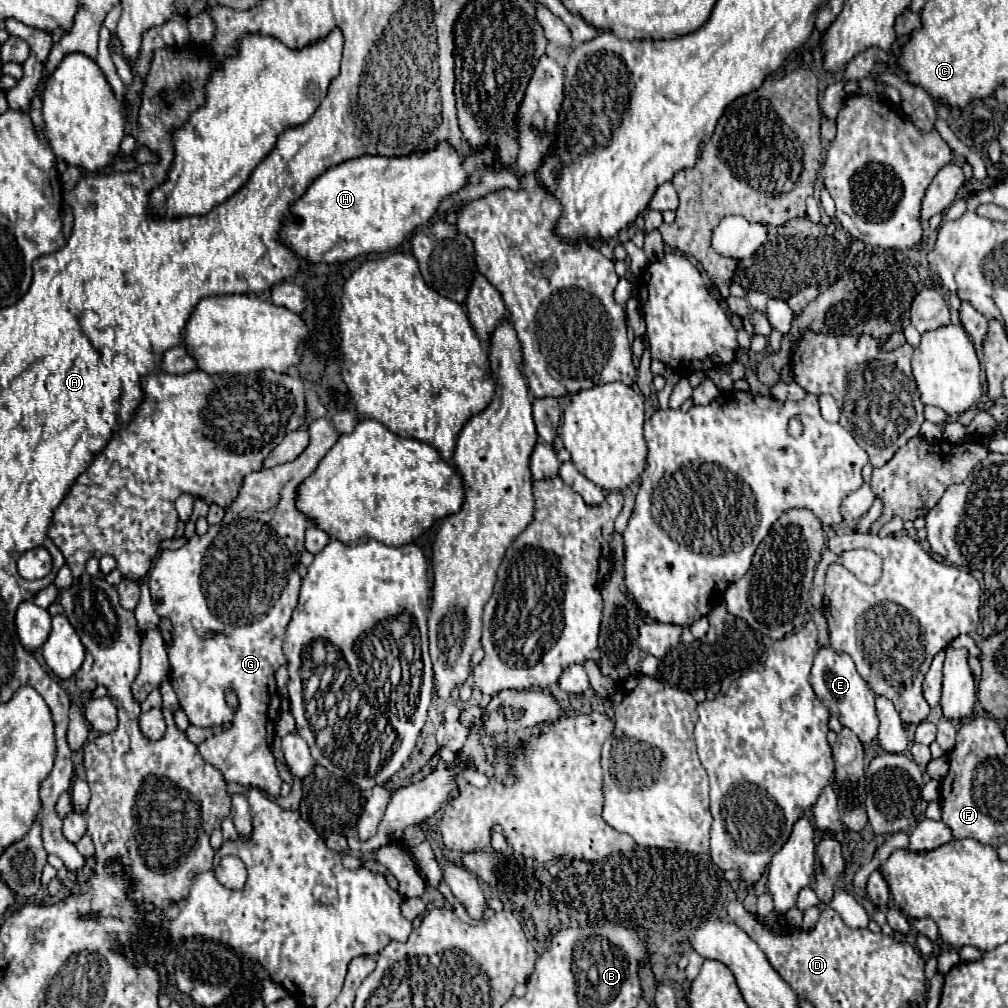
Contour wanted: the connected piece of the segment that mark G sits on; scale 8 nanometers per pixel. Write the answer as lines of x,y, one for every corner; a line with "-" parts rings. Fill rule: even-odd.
319,418
319,420
313,420
307,428
309,432
309,446
293,460
293,462
287,462
287,464
279,464
279,466
273,466
269,470
257,470
255,474
247,474
243,478
243,486
237,494
237,498
233,500
233,504
227,508
227,514
223,518
221,524
215,524
215,526
209,526
207,534
199,536
195,534
183,548
179,550
163,550
153,566
153,570
149,572
149,586
151,586
151,598
153,598
153,606
155,606
155,612
163,618
169,618
171,624
173,624
173,638
171,642
167,644
167,654
169,654
169,664
171,664
171,686
179,698
179,704
183,708
183,712
187,714
189,722
193,726
215,726
215,724
231,724
229,728
225,728
221,734
219,734
219,740
205,740
203,744
199,744
199,752
201,756
205,758
205,762
213,764
225,778
225,782
237,782
241,786
253,786
253,788
259,788
263,792
267,792
269,796
277,798
279,796
279,788
281,788
281,778
277,774
277,768
275,768
275,758
271,754
271,742
273,742
273,736
275,736
275,728
271,722
275,722
275,718
279,716
279,696
277,696
277,684
275,684
275,670
279,666
285,664
285,656
283,656
283,650
281,650
281,644
283,644
283,636
285,636
285,630
287,630
287,624
291,620
291,614
297,606
297,596
299,596
299,588
301,588
301,576
297,574
297,566
299,564
299,554
301,554
301,546
303,546
303,540
305,540
305,530
307,530
307,524
309,520
295,508
295,496
297,496
297,488
299,484
313,474
313,470
317,468
319,460
329,452
329,448
337,442
339,434
335,434
335,430
331,430
331,424
327,422
327,418
-
227,568
237,568
237,576
233,578
233,570
229,570
229,578
227,578
-
207,632
215,632
213,638
203,638
-
227,690
233,690
237,694
237,700
239,700
239,706
237,710
231,710
225,702
225,692

